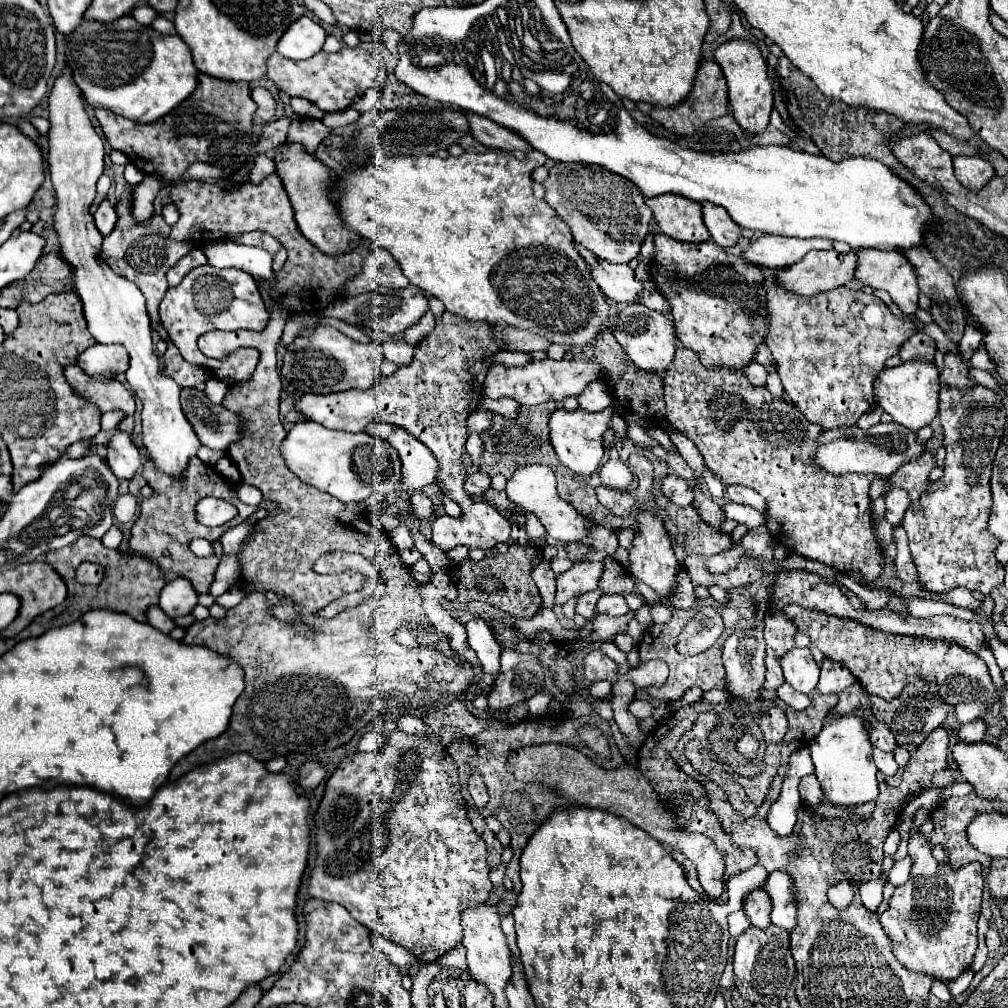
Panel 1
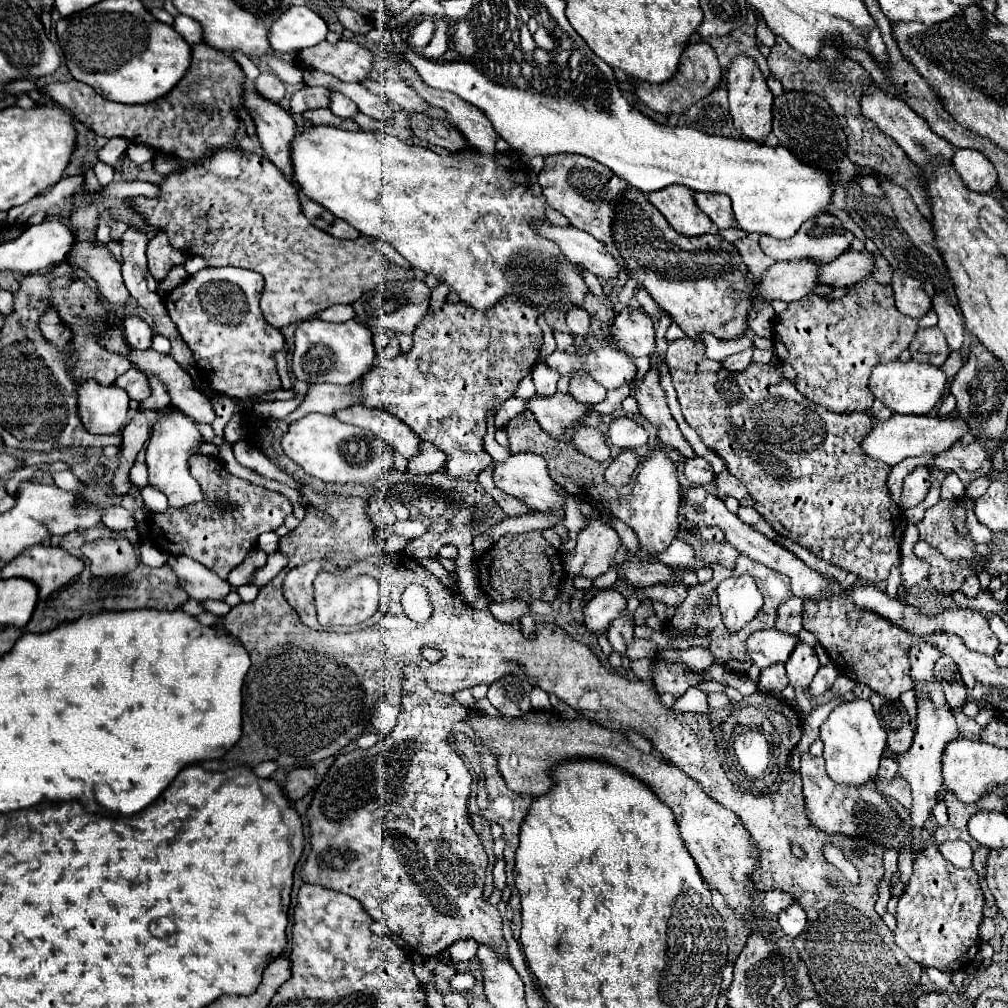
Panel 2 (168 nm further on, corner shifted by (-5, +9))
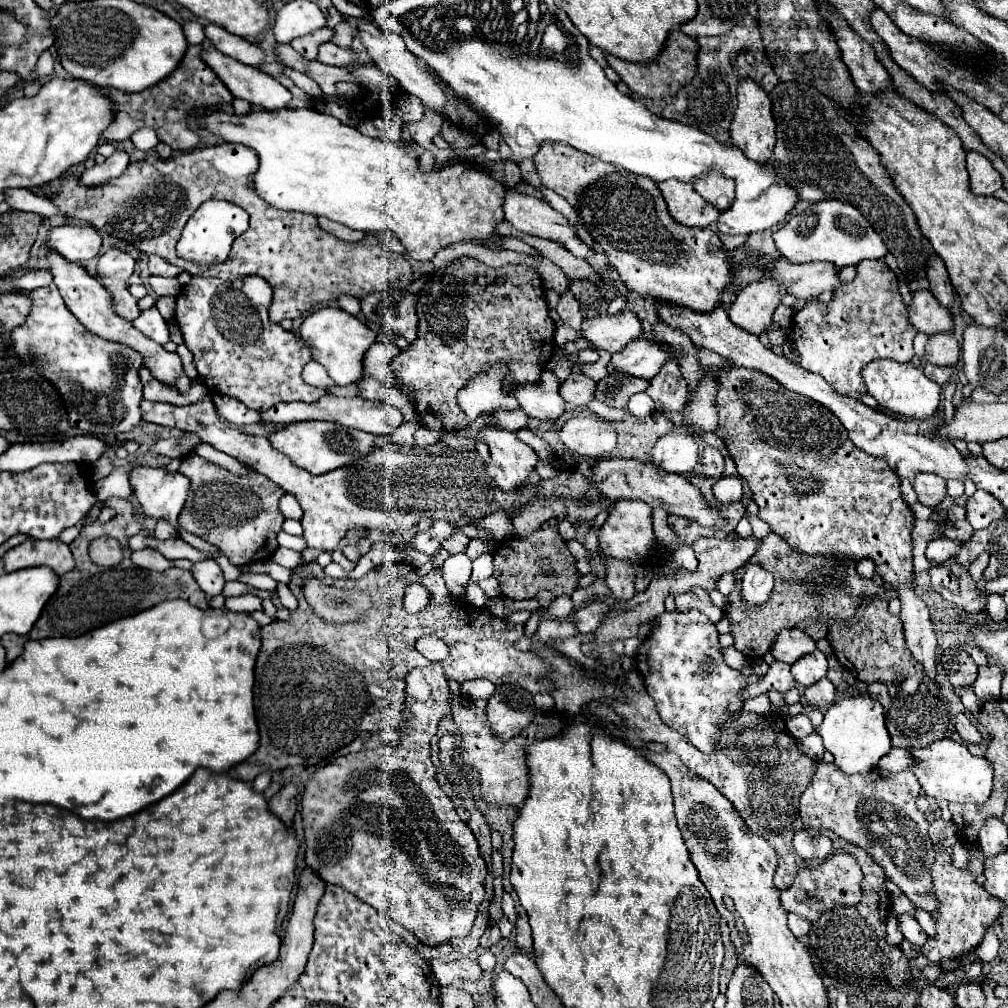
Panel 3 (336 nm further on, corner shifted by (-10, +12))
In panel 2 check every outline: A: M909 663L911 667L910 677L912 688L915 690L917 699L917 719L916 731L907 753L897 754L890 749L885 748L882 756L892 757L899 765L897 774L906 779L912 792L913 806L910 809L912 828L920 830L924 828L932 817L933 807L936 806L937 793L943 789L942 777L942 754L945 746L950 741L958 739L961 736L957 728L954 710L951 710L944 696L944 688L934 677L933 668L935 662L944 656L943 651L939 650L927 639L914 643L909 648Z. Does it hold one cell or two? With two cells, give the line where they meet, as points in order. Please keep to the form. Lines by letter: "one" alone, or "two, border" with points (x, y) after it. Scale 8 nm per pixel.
A: one

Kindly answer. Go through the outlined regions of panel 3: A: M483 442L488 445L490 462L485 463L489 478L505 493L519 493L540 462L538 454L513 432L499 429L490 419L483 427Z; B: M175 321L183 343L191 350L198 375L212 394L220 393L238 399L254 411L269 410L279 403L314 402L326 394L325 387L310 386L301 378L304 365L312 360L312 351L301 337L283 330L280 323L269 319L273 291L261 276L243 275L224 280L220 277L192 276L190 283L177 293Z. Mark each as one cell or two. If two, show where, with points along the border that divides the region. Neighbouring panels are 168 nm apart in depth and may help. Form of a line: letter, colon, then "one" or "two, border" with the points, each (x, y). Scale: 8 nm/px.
A: one
B: one

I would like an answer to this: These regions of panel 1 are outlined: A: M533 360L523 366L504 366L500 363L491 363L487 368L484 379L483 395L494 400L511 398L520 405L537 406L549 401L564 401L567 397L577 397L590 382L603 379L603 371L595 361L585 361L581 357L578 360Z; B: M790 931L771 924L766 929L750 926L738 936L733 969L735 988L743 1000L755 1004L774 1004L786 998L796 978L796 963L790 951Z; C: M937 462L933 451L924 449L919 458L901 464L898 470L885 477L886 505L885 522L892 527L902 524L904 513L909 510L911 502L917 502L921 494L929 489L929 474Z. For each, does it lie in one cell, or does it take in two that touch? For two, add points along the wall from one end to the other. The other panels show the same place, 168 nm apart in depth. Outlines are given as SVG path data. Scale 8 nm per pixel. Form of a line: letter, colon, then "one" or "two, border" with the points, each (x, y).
A: one
B: one
C: two, border (886, 492), (890, 489), (900, 488), (908, 495), (911, 501)

